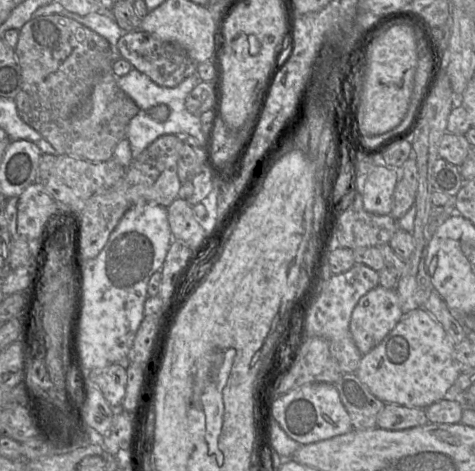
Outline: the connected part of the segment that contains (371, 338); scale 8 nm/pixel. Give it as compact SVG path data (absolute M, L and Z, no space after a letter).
M378 285L360 298L349 329L362 355L378 346L403 317L395 289Z

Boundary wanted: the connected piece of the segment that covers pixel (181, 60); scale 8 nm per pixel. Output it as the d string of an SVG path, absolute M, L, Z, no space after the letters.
M142 30L125 33L118 41L118 49L123 59L162 87L174 88L197 71L198 64L184 49Z

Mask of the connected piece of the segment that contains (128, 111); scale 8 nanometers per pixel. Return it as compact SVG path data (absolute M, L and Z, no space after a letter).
M52 14L35 17L19 30L15 53L21 67L22 88L14 100L21 119L39 132L53 146L57 155L68 155L90 162L110 160L118 143L127 138L129 123L139 108L119 88L103 114L103 119L98 122L90 120L90 96L93 88L105 74L113 72L109 42L74 19Z

